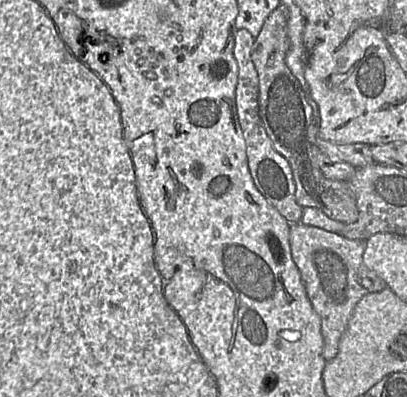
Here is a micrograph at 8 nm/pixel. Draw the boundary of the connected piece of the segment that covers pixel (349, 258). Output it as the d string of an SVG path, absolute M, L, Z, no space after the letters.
M297 223L290 226L289 242L307 296L321 318L322 355L329 361L338 352L340 338L357 302L367 294L381 291L387 284L363 262L366 240L352 240L336 232Z

